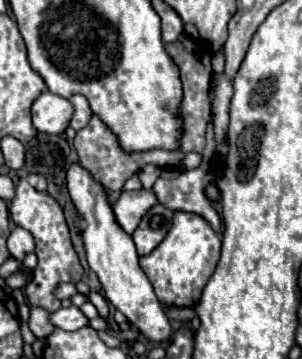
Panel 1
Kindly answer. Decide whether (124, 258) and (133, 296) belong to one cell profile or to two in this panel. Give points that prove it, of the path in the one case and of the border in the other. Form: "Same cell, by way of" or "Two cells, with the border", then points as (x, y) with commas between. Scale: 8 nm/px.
Same cell, by way of (117, 278), (130, 299)

